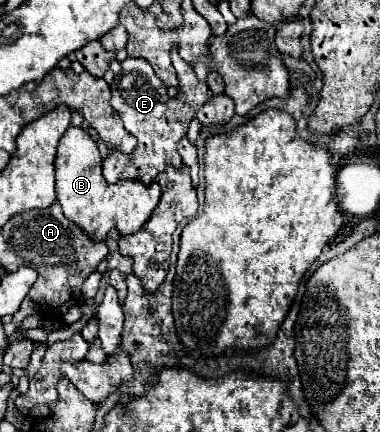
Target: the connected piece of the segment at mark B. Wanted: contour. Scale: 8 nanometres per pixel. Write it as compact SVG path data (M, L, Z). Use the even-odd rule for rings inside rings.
M69 127L57 145L55 177L57 177L57 201L63 207L67 219L71 219L91 241L105 241L111 229L117 229L123 237L135 233L149 221L151 213L159 205L161 187L151 183L149 187L139 181L119 181L109 185L101 173L101 161L97 143L83 127Z

